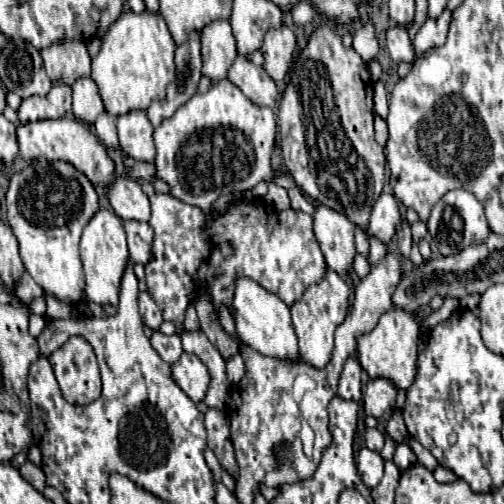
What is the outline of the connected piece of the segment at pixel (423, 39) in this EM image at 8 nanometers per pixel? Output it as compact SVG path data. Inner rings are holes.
M444 10L440 18L432 20L428 18L424 22L424 26L418 30L416 38L414 38L414 50L416 50L416 56L422 56L428 48L432 46L442 46L446 42L446 34L448 34L448 26L450 26L450 20L452 20L452 10Z

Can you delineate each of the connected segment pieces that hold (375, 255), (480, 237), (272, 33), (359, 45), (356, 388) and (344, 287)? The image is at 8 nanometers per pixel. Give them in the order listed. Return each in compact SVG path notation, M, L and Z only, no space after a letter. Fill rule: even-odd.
M370 238L370 256L368 256L368 262L370 264L382 262L386 252L388 252L388 244L380 242L380 238Z
M464 188L460 190L452 190L448 192L438 206L434 206L434 212L428 220L428 230L432 234L432 238L436 240L438 244L438 250L448 256L448 254L456 254L458 250L462 250L464 246L470 246L470 244L476 244L476 242L484 242L484 238L488 238L490 234L490 228L486 224L486 218L484 218L484 210L480 206L480 202ZM446 206L452 206L460 218L464 220L464 230L462 230L462 244L460 246L452 246L448 242L442 242L438 240L438 226L440 226L440 220L442 220L442 212Z
M282 26L278 30L268 30L264 36L262 44L262 54L264 54L264 70L270 74L274 82L282 82L290 62L292 54L296 50L296 36L288 26Z
M364 24L362 28L356 30L354 34L354 50L366 60L374 60L378 54L378 42L374 36L374 26L372 24Z
M350 356L344 364L342 376L340 376L340 386L338 386L338 396L344 400L362 400L362 384L360 384L360 364Z
M328 270L324 280L310 286L304 292L302 300L290 308L302 362L306 362L314 368L324 368L330 362L332 350L334 350L334 330L344 322L344 318L348 314L348 296L350 296L348 284L334 270Z

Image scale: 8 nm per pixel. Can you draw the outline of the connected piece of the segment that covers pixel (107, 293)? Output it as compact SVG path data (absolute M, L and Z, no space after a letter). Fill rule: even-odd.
M100 208L94 218L88 222L88 226L82 232L80 240L80 260L86 274L86 296L90 302L96 302L100 306L104 304L118 304L118 290L120 290L120 278L128 266L128 248L126 248L126 234L122 220L108 208Z

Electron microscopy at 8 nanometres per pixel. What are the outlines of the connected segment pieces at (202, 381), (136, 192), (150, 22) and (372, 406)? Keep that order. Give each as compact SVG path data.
M184 352L182 358L172 364L172 376L190 400L204 400L206 390L210 386L210 372L198 356Z
M116 174L116 182L112 182L112 186L108 188L108 200L122 220L150 220L148 196L142 192L138 182L128 180L128 176Z
M144 10L142 14L120 14L104 34L98 56L92 58L92 80L100 90L106 112L120 116L130 110L146 110L154 98L162 100L168 84L176 78L174 50L174 38L160 12Z
M376 378L368 382L364 390L364 410L366 414L374 416L378 422L386 422L390 412L394 412L396 406L396 388L386 378Z

